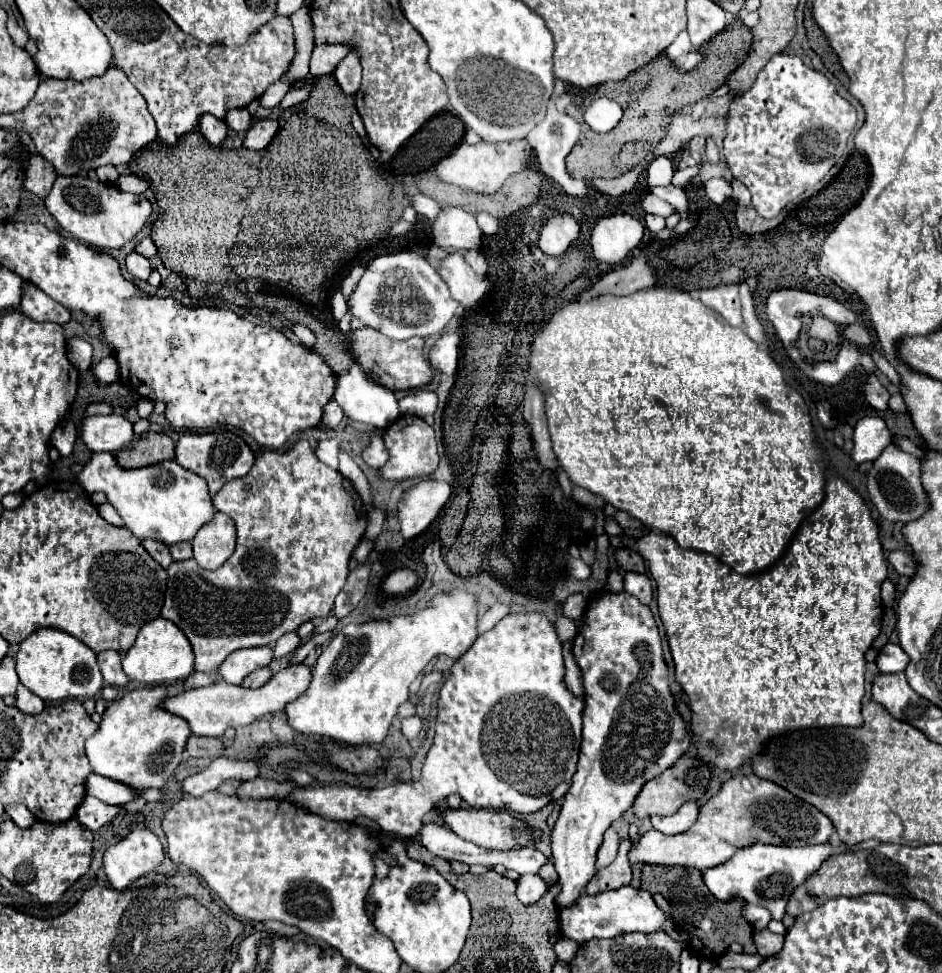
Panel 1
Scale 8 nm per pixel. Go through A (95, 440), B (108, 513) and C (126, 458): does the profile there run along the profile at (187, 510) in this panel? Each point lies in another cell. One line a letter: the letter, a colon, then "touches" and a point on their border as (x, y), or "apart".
A: touches (103, 451)
B: touches (116, 511)
C: touches (139, 467)

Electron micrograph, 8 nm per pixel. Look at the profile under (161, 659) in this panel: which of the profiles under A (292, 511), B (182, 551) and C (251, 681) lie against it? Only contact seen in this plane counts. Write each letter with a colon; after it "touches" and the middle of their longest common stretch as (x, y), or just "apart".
A: touches (184, 635)
B: apart
C: apart

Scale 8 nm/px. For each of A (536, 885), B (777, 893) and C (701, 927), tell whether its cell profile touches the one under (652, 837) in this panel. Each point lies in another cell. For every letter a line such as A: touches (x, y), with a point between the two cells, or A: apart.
A: apart
B: touches (767, 844)
C: touches (673, 866)

